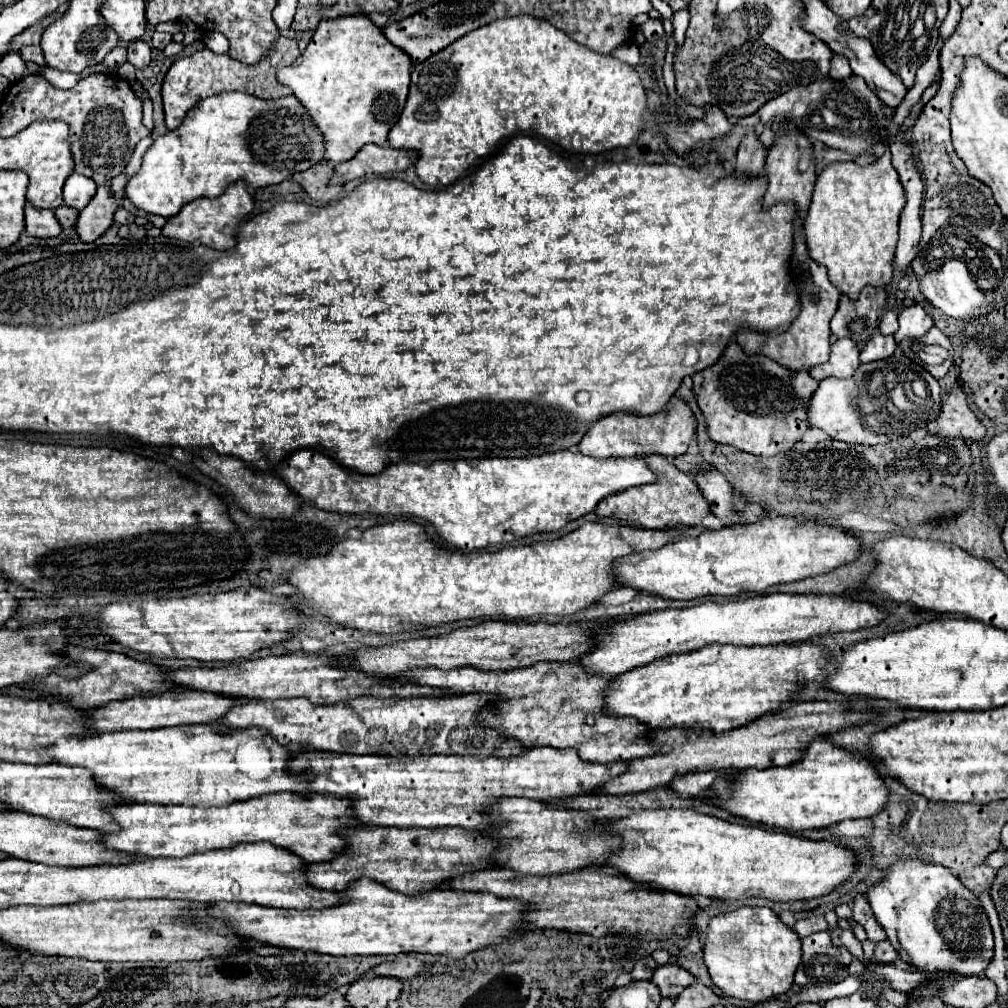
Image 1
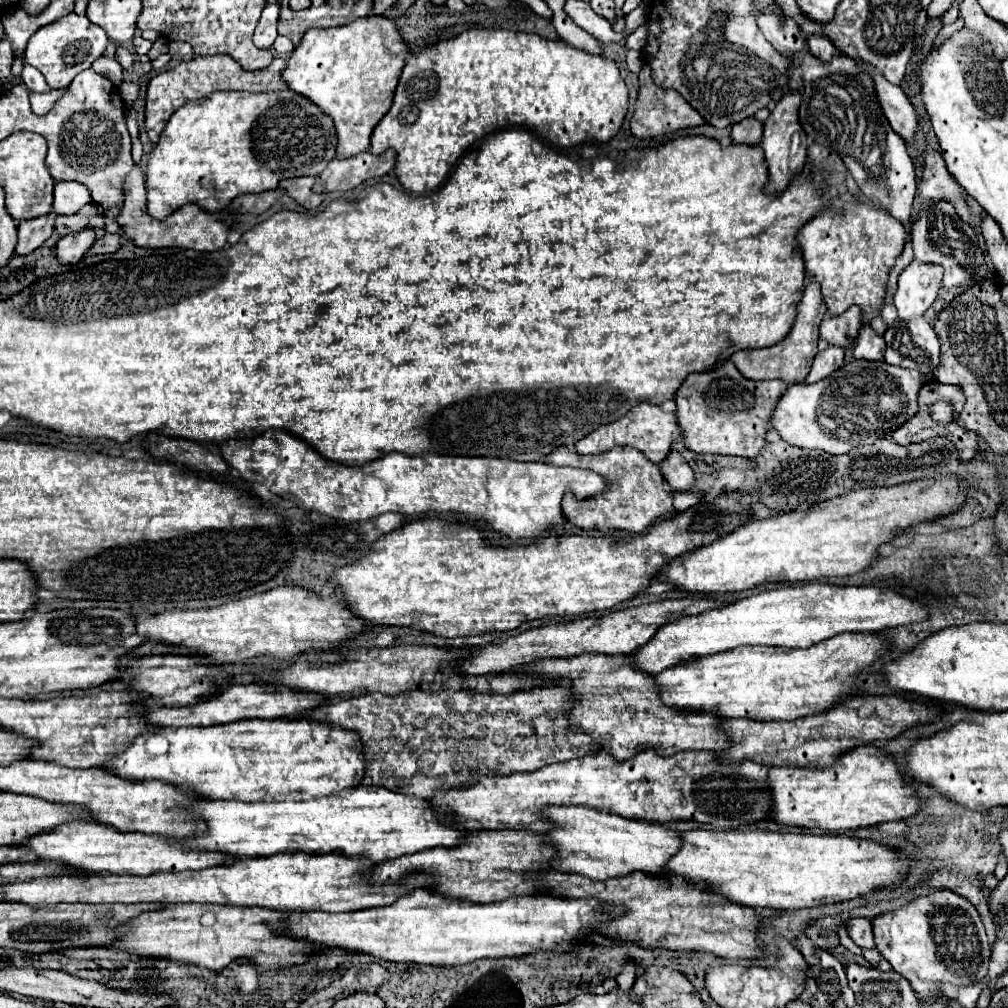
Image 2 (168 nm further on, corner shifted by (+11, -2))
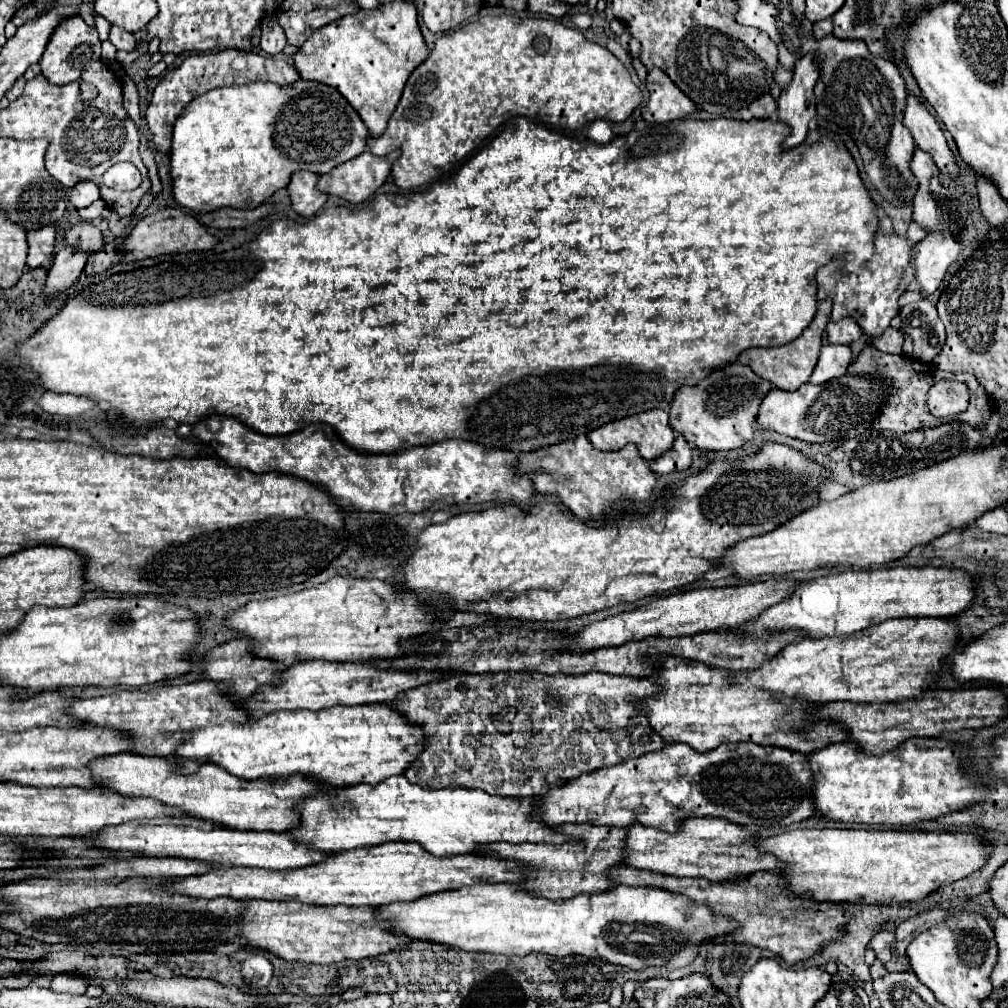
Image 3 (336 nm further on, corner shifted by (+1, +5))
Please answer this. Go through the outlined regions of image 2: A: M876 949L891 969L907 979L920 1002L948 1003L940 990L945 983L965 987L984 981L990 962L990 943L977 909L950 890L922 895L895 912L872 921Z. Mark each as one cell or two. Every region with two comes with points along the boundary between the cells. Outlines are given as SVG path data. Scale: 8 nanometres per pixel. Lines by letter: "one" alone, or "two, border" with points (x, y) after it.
A: one

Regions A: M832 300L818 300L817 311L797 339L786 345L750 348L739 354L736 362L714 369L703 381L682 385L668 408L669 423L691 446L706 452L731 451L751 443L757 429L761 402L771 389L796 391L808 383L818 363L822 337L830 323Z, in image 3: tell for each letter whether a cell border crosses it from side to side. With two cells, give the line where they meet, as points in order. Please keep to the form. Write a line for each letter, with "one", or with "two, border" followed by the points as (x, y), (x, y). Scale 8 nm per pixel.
A: two, border (736, 362), (747, 365), (761, 377), (768, 380), (774, 387)

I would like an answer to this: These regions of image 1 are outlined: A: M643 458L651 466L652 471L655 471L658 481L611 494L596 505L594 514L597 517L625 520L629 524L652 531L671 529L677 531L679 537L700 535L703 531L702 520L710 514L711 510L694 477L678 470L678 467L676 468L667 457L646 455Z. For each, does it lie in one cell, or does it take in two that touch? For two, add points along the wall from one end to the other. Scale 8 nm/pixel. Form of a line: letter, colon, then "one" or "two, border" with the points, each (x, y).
A: one

